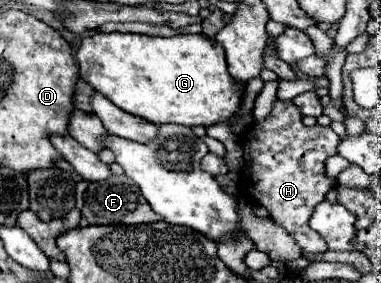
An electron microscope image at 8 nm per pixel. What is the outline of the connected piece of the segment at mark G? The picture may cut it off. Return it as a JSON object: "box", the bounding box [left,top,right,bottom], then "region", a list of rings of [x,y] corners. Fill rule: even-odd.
{"box":[77,33,245,125],"region":[[[93,33],[81,41],[77,51],[79,75],[107,99],[111,99],[123,111],[139,115],[155,125],[179,123],[179,125],[217,125],[237,115],[245,87],[239,87],[227,71],[223,47],[205,35],[173,35],[173,37],[151,37],[135,33]]]}

